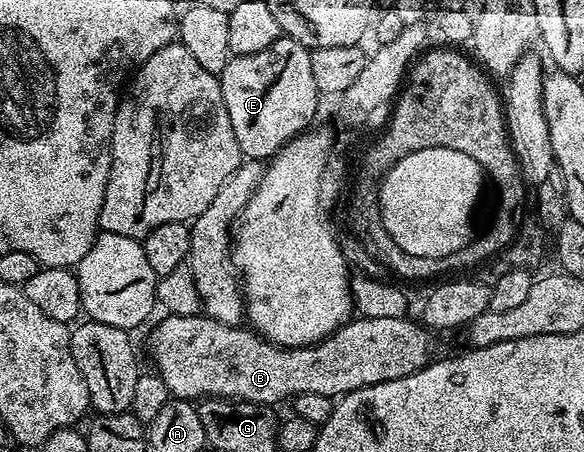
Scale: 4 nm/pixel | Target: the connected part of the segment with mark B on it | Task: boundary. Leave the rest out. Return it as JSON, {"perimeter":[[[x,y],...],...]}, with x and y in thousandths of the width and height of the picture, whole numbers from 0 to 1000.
{"perimeter":[[[286,695],[277,704],[281,708],[259,735],[259,796],[265,803],[264,821],[281,841],[291,874],[303,885],[339,889],[349,881],[373,881],[420,894],[478,898],[483,885],[497,887],[515,872],[557,872],[568,881],[586,881],[613,858],[673,836],[693,836],[726,814],[740,794],[740,737],[692,701],[601,704],[558,752],[524,770],[481,770],[476,761],[462,761],[428,723],[372,712],[346,695]]]}

